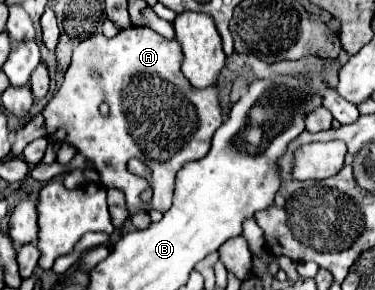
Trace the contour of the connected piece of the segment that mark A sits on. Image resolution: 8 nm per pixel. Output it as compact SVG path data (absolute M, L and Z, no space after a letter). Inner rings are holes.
M129 28L129 32L119 32L113 38L93 34L73 50L73 60L69 70L65 72L61 88L43 108L47 138L59 144L65 142L73 146L85 158L87 166L95 166L105 188L123 190L127 196L129 214L135 214L139 210L167 212L171 208L177 172L183 168L183 164L201 160L209 152L211 138L223 122L223 112L219 104L221 90L215 84L203 90L193 88L189 80L181 74L181 58L183 56L179 42L163 40L151 28ZM103 102L109 104L109 116L99 114L99 104ZM133 156L137 156L151 168L151 182L139 176L129 176L127 160ZM147 188L153 190L153 198L149 202L143 202L141 192Z

